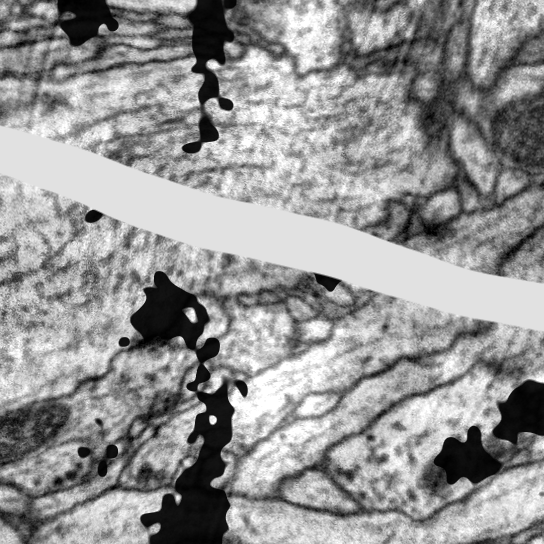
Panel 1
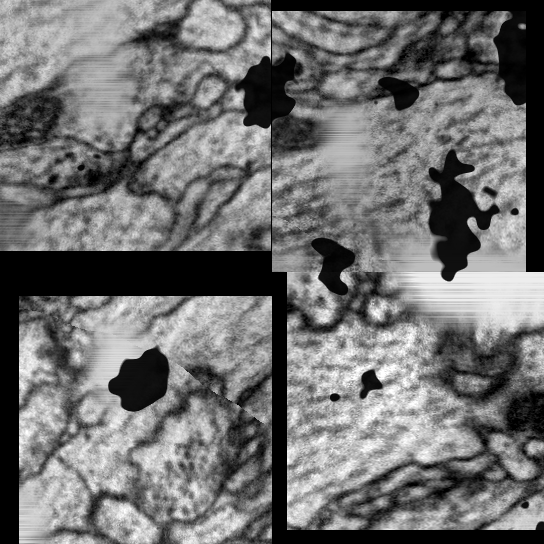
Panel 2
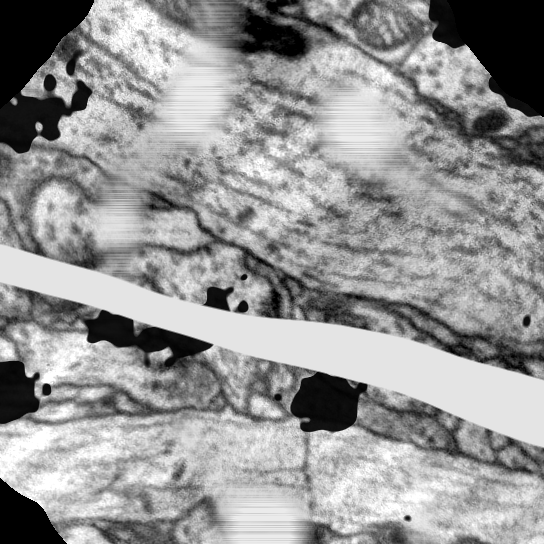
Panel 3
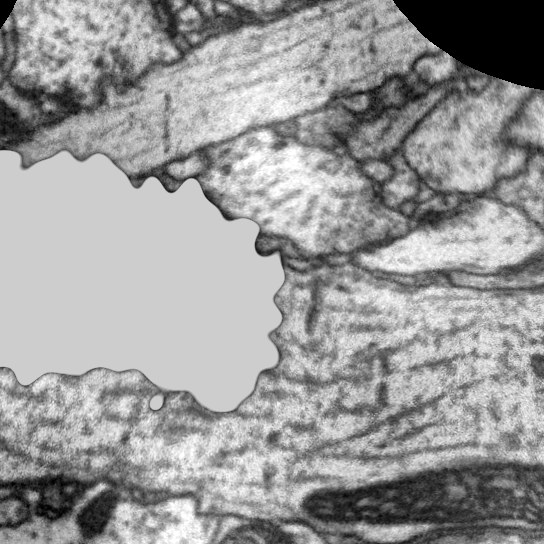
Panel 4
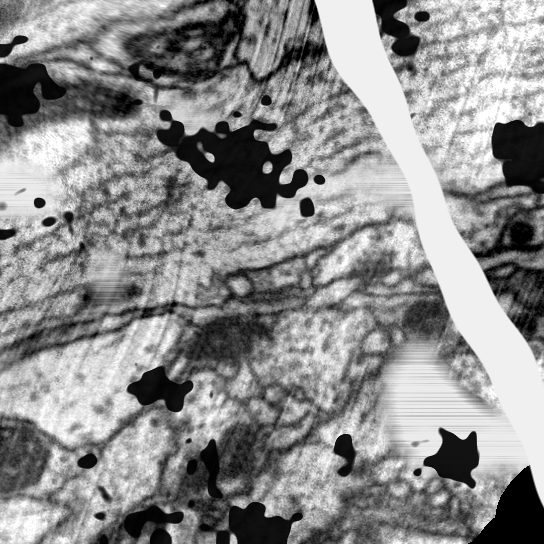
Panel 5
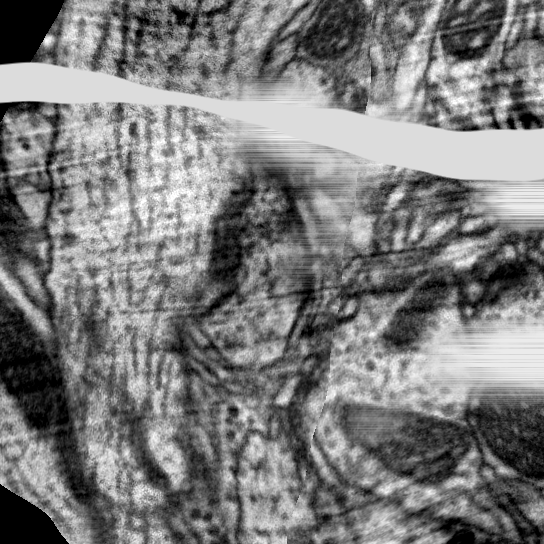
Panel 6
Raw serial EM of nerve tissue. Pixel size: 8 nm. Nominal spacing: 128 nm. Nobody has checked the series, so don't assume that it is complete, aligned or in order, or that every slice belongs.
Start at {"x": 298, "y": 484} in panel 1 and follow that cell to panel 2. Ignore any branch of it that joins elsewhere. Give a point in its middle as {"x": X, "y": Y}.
{"x": 125, "y": 523}

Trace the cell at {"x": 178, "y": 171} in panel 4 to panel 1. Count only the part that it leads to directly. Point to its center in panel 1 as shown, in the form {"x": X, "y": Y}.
{"x": 318, "y": 404}

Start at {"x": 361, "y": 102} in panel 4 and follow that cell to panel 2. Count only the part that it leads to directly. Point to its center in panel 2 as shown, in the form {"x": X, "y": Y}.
{"x": 225, "y": 173}

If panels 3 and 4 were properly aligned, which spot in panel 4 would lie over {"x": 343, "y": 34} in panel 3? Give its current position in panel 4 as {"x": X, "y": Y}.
{"x": 290, "y": 525}

